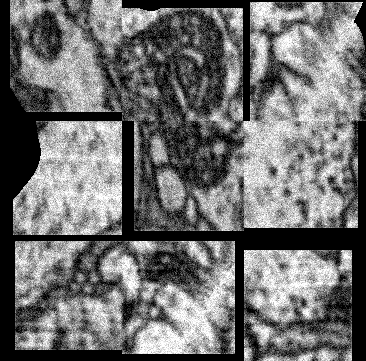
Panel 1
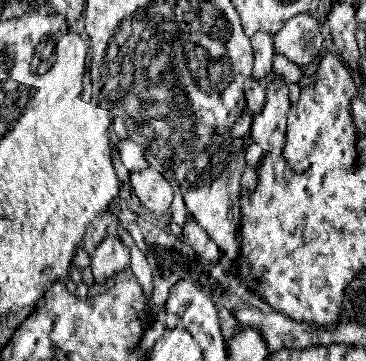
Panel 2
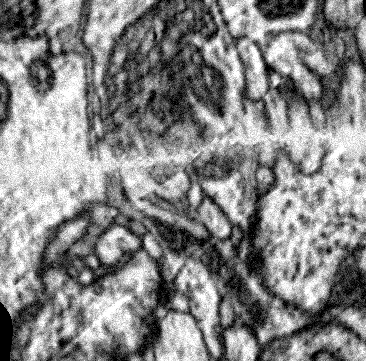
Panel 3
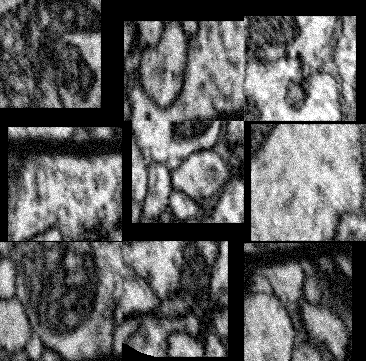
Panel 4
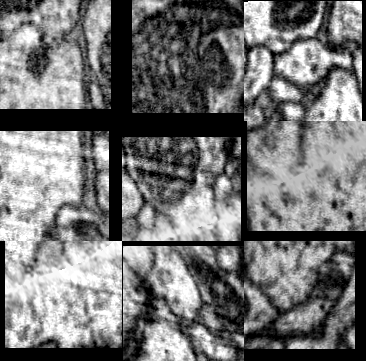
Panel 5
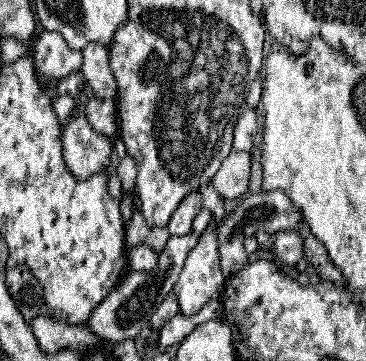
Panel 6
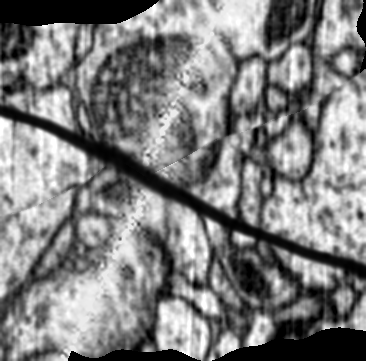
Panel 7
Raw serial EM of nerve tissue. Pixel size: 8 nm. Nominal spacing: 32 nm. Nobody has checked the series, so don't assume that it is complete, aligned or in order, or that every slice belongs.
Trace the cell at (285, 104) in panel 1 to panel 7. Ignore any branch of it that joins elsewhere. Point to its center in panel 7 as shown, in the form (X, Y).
(290, 158)

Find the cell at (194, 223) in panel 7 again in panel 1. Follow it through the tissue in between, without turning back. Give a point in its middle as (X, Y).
(181, 308)

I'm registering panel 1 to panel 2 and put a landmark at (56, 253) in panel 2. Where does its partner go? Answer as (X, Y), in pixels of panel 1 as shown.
(58, 258)

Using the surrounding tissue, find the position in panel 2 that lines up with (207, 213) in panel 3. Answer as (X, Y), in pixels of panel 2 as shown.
(190, 230)

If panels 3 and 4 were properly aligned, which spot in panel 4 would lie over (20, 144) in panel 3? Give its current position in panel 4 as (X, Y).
(289, 154)

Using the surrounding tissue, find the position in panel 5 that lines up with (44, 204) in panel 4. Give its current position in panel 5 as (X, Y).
(39, 320)

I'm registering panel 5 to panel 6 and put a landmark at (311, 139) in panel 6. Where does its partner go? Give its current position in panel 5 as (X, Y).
(29, 159)

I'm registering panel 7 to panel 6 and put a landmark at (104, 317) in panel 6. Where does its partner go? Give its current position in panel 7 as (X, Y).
(285, 289)

